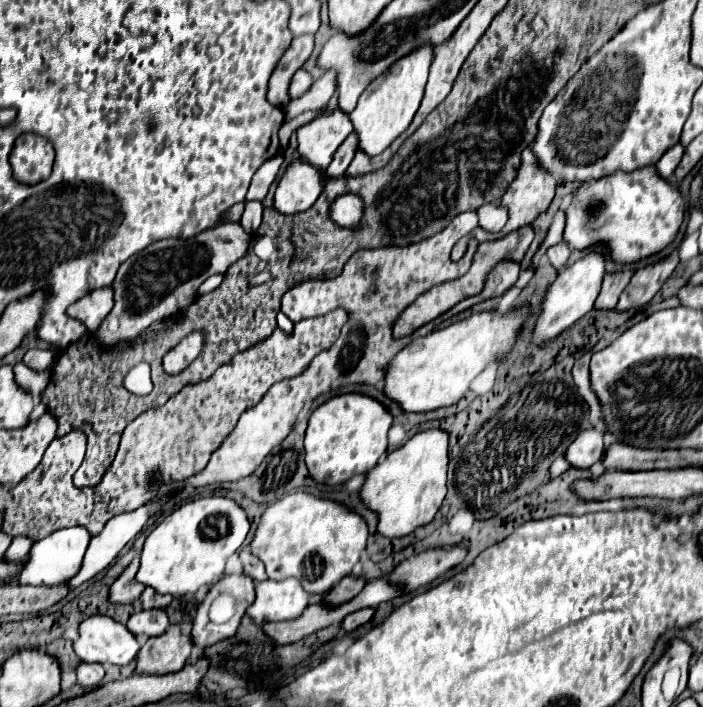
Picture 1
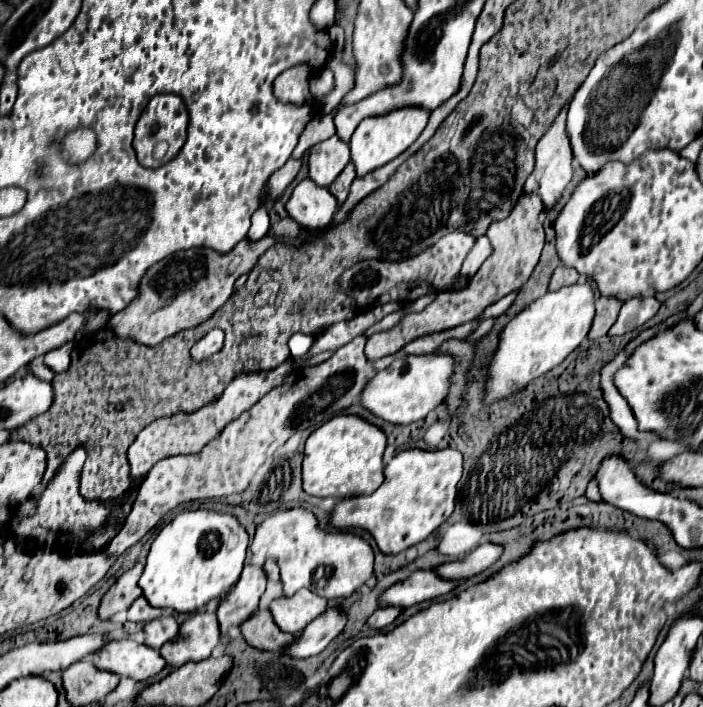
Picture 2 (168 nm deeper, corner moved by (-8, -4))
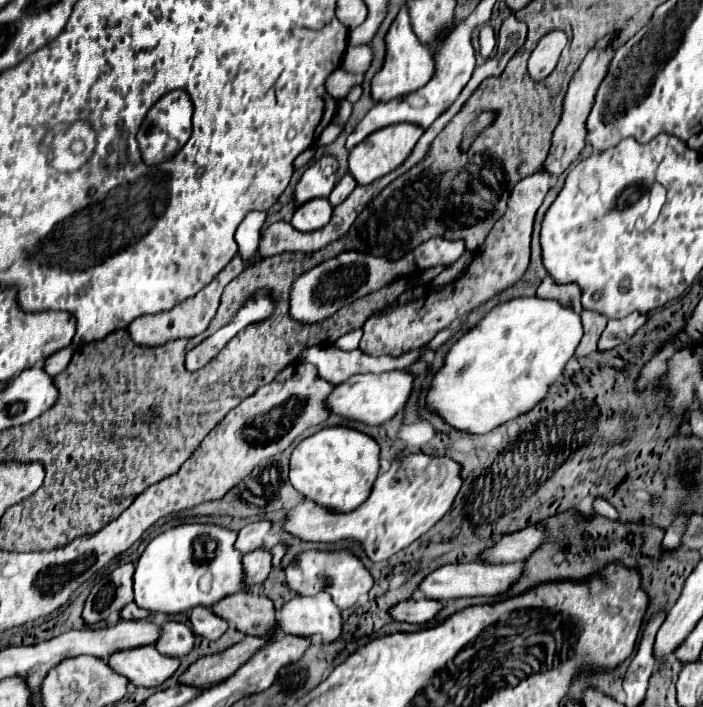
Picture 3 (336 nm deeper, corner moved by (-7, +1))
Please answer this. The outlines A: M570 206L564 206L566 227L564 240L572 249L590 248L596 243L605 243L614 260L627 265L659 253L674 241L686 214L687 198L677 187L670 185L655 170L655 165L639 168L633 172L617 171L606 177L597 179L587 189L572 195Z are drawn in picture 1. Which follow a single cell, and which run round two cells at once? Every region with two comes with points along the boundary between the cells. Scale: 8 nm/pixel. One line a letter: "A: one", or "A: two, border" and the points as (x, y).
A: one

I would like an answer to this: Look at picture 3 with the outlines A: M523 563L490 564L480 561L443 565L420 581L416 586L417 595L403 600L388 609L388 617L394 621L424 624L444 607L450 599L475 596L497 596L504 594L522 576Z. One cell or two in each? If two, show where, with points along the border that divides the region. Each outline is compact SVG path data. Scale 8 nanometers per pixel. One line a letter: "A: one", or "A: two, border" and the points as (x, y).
A: two, border (417, 594), (430, 599), (443, 602)

